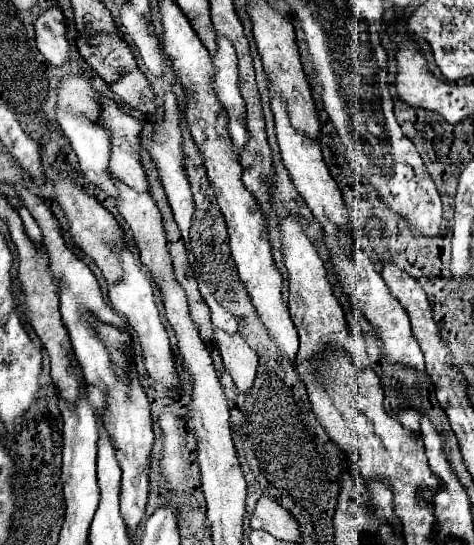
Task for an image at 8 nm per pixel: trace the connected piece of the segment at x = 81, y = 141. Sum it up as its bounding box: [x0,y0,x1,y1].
[56,107,114,197]

